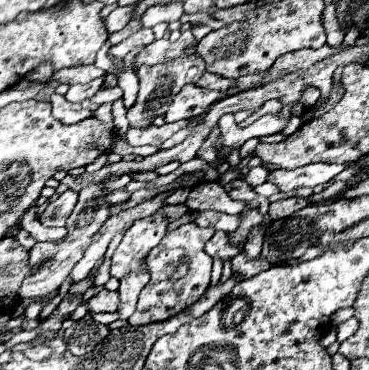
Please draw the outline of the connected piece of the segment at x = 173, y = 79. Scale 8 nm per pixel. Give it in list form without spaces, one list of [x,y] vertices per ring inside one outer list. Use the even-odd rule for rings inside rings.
[[[185,52],[179,58],[171,58],[169,62],[161,62],[157,66],[139,66],[135,72],[139,78],[139,96],[137,102],[127,112],[129,124],[133,128],[149,126],[157,116],[167,112],[173,94],[177,94],[185,84],[195,84],[203,72],[205,72],[205,62],[201,62],[201,56],[197,52]]]

